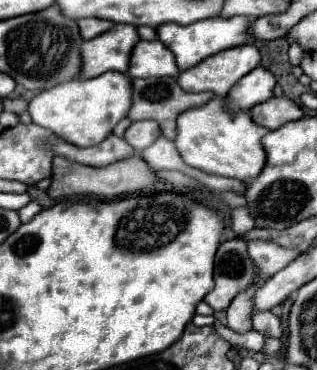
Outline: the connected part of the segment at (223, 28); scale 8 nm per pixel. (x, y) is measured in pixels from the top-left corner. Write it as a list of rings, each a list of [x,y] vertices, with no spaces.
[[[214,16],[214,18],[208,18],[208,20],[192,22],[188,26],[166,22],[166,24],[160,24],[156,28],[156,34],[158,34],[158,40],[168,50],[172,50],[172,54],[176,56],[176,66],[180,70],[188,70],[188,68],[196,66],[198,62],[202,62],[204,58],[220,52],[220,50],[246,44],[250,40],[248,38],[248,22],[250,20],[244,18],[244,16],[232,16],[232,18],[216,18]]]

